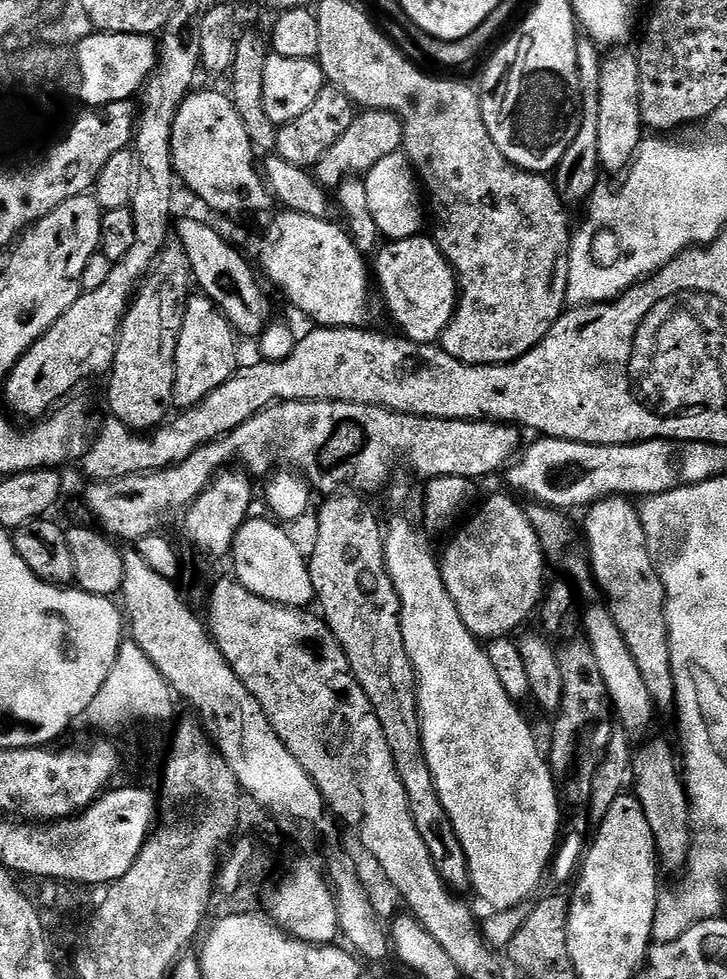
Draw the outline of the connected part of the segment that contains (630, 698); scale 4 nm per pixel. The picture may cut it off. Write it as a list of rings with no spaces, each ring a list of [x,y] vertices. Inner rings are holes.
[[[599,603],[592,604],[585,610],[585,633],[583,632],[583,635],[586,637],[588,645],[594,650],[594,662],[598,662],[598,670],[602,670],[611,711],[620,719],[619,727],[629,734],[644,732],[652,720],[652,712],[654,713],[650,690],[646,690],[646,682],[642,682],[642,674],[638,674],[638,666],[634,662],[614,618],[608,613],[607,603]]]

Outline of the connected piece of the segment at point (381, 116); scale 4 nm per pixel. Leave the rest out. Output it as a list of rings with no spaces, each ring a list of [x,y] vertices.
[[[361,111],[353,115],[350,130],[330,146],[330,150],[317,163],[314,179],[326,190],[336,190],[348,177],[359,177],[367,174],[382,158],[401,151],[404,143],[404,126],[392,112]]]

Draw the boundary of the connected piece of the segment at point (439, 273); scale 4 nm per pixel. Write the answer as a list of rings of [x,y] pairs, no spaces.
[[[421,234],[385,243],[375,253],[374,276],[380,279],[384,304],[393,322],[401,328],[403,339],[413,340],[416,344],[436,344],[456,312],[458,285],[456,273],[440,253],[435,239]]]

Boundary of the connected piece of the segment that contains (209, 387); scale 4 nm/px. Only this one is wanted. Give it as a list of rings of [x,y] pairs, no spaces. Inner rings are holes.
[[[193,295],[185,303],[183,313],[182,330],[176,339],[176,373],[172,395],[173,405],[180,410],[193,408],[205,400],[211,392],[218,390],[218,386],[222,386],[222,382],[233,376],[238,367],[237,333],[209,296]]]

